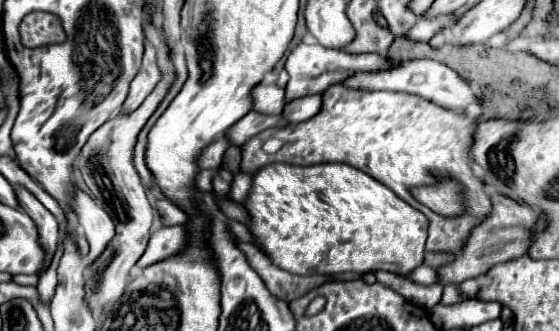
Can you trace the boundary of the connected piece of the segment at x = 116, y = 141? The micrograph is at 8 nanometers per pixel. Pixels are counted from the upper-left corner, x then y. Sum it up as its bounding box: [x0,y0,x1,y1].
[76,16,176,310]

